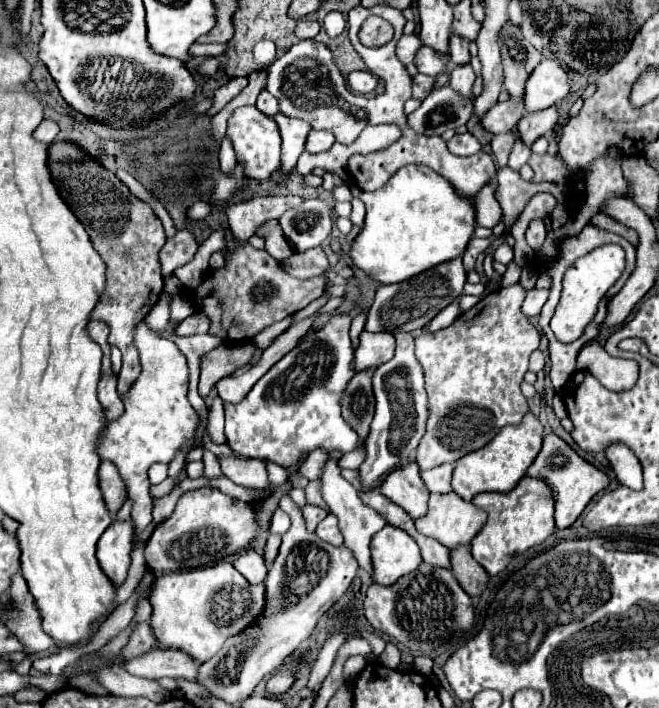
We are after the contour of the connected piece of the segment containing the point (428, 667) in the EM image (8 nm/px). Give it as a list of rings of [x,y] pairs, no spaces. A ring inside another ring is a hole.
[[[420,655],[414,659],[414,669],[424,676],[429,676],[433,671],[433,660],[425,655]]]

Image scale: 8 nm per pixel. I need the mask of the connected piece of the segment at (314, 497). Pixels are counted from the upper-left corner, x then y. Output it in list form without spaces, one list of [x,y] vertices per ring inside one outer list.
[[[318,480],[308,482],[308,486],[306,486],[306,500],[308,500],[310,504],[316,504],[316,506],[326,508],[326,504],[324,504],[324,500],[322,500],[322,496],[320,496],[320,482],[318,482]]]

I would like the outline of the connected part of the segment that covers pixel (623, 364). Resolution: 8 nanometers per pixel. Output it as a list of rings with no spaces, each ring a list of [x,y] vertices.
[[[596,340],[580,350],[576,368],[588,370],[610,390],[628,390],[639,377],[639,365],[635,360],[610,356]]]

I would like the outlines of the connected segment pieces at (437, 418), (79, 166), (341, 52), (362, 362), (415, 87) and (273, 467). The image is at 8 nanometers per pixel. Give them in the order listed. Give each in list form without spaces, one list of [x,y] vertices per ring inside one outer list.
[[[522,284],[500,286],[488,296],[484,296],[468,312],[460,314],[454,324],[438,332],[416,334],[416,358],[424,368],[426,392],[430,400],[430,418],[426,424],[426,434],[416,450],[416,464],[420,470],[440,466],[444,462],[454,464],[468,452],[486,446],[498,430],[508,424],[518,424],[528,412],[528,402],[520,392],[524,374],[528,372],[528,358],[540,346],[540,332],[530,324],[530,320],[520,312],[526,296]]]
[[[54,140],[48,144],[48,168],[62,200],[78,216],[86,228],[96,252],[106,264],[106,286],[98,298],[98,306],[90,312],[90,320],[102,320],[110,326],[108,342],[122,352],[122,368],[118,374],[118,394],[126,394],[140,374],[138,352],[132,346],[134,324],[142,320],[158,302],[164,286],[158,262],[160,248],[166,242],[164,228],[154,210],[140,198],[126,192],[126,184],[110,172],[98,158],[88,156],[70,140]]]
[[[320,32],[318,42],[324,42],[330,50],[332,50],[332,56],[334,56],[334,64],[338,66],[338,70],[342,74],[350,72],[350,70],[366,70],[364,62],[360,60],[360,56],[356,54],[356,50],[352,48],[350,40],[348,40],[348,34],[340,34],[338,38],[328,38],[326,32]]]
[[[362,332],[360,346],[354,352],[354,370],[382,366],[394,356],[394,336],[390,332]]]
[[[416,74],[416,78],[412,80],[412,98],[418,98],[418,100],[424,100],[428,94],[430,94],[430,76],[422,76],[422,74]]]
[[[274,462],[266,464],[266,468],[268,468],[268,480],[270,480],[270,488],[266,490],[266,494],[272,494],[276,490],[276,486],[282,486],[288,480],[288,472]]]

